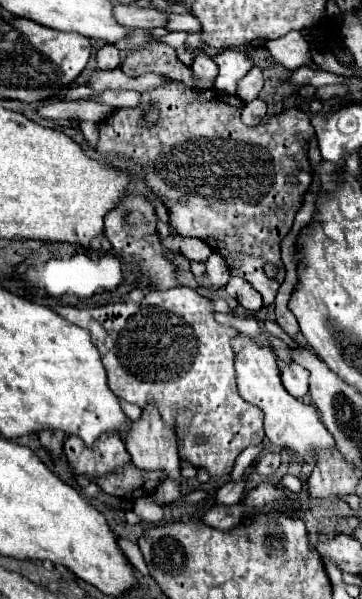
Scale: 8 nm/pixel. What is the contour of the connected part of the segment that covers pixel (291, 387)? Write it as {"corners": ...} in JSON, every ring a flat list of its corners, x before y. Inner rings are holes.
{"corners":[[286,364,280,368,280,376,282,376,282,384,284,388,294,396,294,398,302,398,308,394,308,374,302,366,298,364]]}

